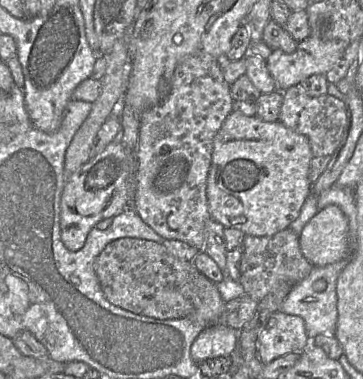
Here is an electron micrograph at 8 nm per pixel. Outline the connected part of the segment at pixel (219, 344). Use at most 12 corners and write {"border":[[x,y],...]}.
{"border":[[224,324],[204,328],[191,346],[195,363],[229,357],[237,332]]}

